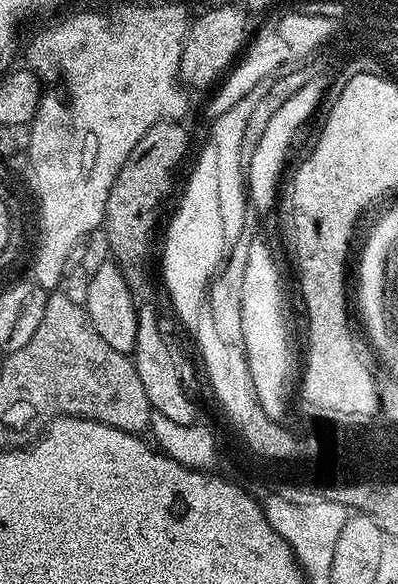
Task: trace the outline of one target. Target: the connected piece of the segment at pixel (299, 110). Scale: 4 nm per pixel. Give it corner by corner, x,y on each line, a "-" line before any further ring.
320,78
311,81
302,92
298,92
298,97
294,97
294,100
285,100
285,104
277,110
277,115
269,119
269,127
265,127
265,135
261,135
261,143
257,143
257,147
250,150
249,160
245,165
245,176
249,205
254,212
256,209
259,213
267,213
274,205
276,208
277,198
281,193
281,182
284,180
283,164
286,163
287,156
290,155
291,148
299,137
299,132
305,129
309,115
313,115
315,109
328,104
329,98
322,91
324,87
325,79

